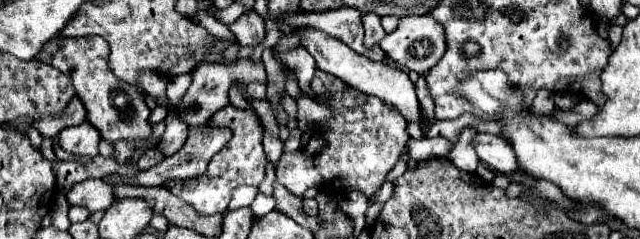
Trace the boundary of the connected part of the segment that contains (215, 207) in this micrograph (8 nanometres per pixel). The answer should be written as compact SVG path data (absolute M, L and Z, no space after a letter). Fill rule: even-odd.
M225 106L223 110L219 110L211 122L217 122L217 126L229 126L233 130L233 138L231 142L213 156L213 160L209 162L209 168L203 176L193 178L193 180L169 180L165 186L183 202L187 202L197 214L201 216L213 216L213 214L223 214L227 210L227 204L231 198L231 192L237 186L243 184L251 184L251 186L259 186L259 182L265 176L265 162L267 156L261 154L263 144L261 144L261 134L263 134L263 126L257 118L255 112L241 112L233 106ZM173 188L183 188L183 190L173 190Z

